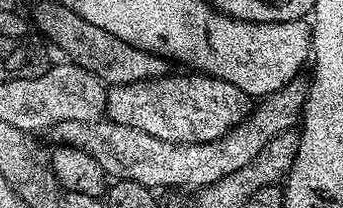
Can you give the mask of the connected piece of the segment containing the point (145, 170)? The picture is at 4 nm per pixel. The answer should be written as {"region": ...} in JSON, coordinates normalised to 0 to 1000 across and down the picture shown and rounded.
{"region":[[[883,375],[848,380],[834,413],[799,447],[767,462],[758,495],[732,519],[723,567],[671,620],[647,659],[598,688],[499,688],[472,659],[437,659],[414,620],[379,620],[324,582],[239,591],[181,582],[157,615],[163,688],[190,707],[239,716],[297,793],[306,846],[329,865],[402,870],[446,909],[464,899],[609,899],[671,832],[729,793],[776,692],[810,659],[810,639],[854,625],[878,587],[889,495],[898,490],[898,399]]]}

